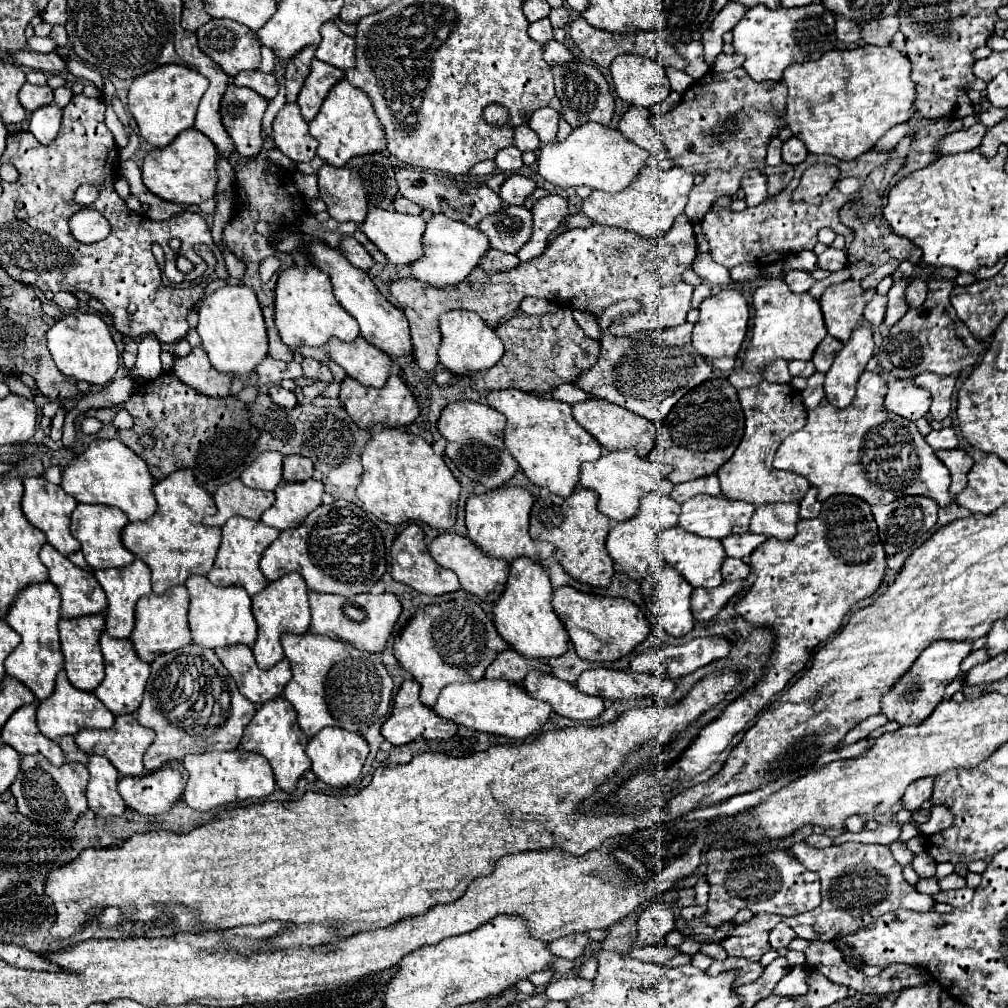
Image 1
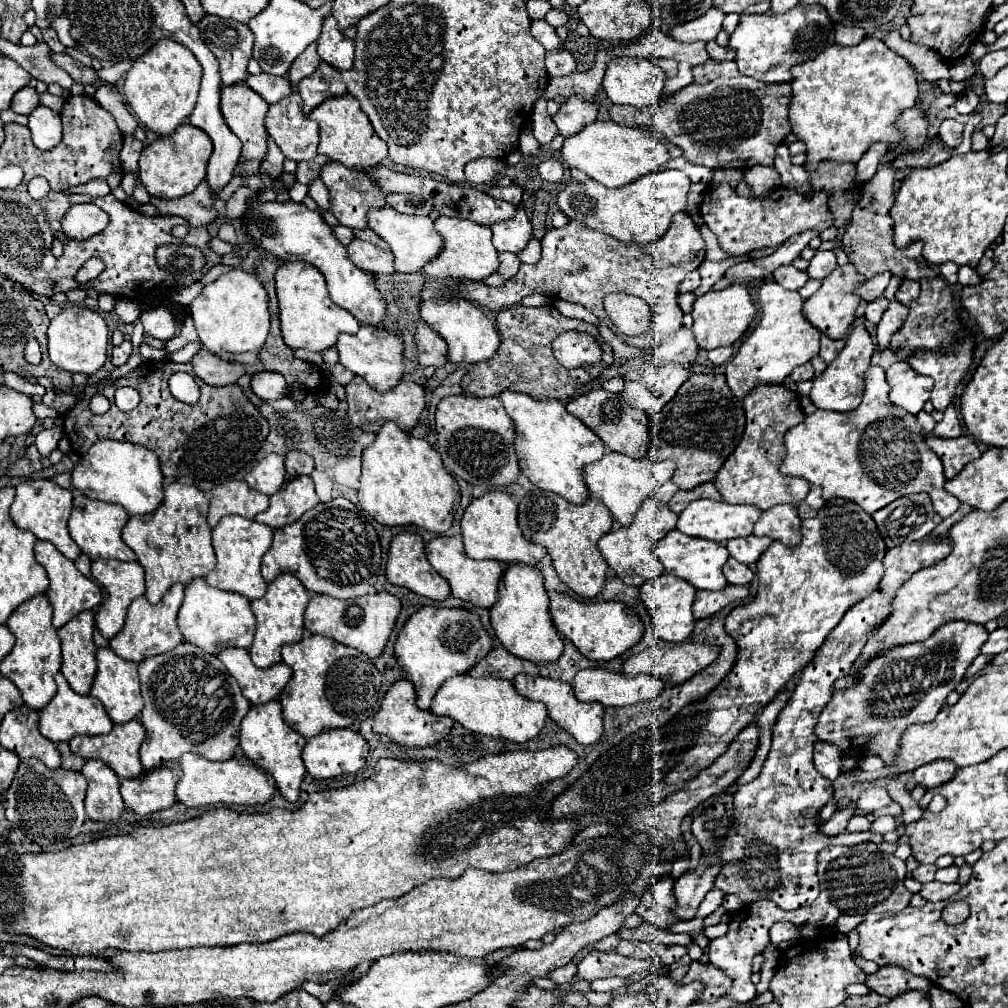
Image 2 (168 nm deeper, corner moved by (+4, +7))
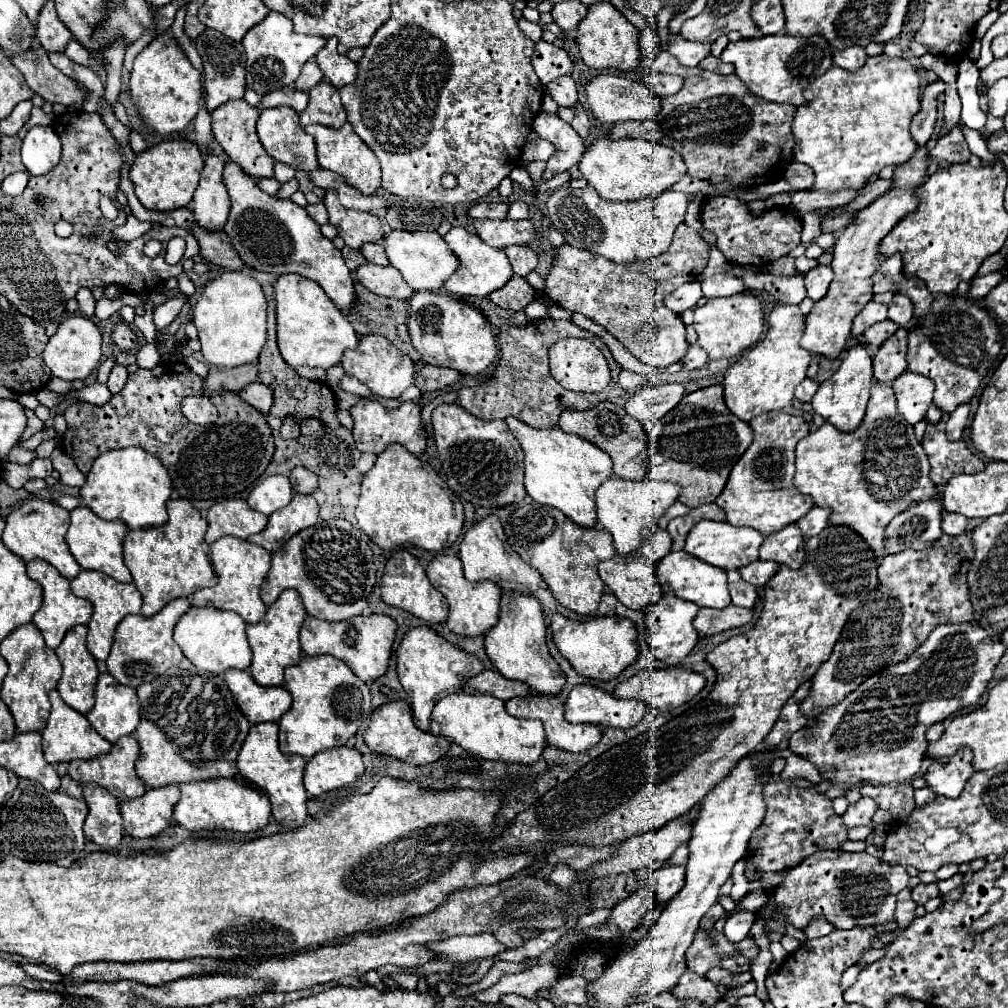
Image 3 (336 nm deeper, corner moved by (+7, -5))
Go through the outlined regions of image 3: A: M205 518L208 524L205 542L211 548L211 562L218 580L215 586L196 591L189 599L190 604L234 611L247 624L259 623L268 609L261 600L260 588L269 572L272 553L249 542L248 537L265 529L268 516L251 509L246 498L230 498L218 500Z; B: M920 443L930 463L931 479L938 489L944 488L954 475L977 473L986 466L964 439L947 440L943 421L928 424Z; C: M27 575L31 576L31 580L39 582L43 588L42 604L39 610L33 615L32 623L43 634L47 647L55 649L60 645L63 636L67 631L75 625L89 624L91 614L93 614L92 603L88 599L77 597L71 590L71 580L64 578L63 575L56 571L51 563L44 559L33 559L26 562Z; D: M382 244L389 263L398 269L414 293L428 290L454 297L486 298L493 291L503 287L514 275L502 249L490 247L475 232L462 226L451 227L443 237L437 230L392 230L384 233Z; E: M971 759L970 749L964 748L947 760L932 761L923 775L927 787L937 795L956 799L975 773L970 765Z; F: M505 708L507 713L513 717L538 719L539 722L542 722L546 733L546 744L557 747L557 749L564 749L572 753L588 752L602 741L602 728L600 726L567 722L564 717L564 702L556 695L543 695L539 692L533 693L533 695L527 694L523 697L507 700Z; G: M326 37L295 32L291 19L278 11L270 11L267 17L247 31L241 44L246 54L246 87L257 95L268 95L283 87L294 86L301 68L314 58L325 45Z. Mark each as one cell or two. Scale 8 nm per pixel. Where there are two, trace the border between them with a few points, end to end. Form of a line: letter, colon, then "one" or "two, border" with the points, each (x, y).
A: two, border (247, 539), (226, 534), (209, 545)
B: one
C: one
D: two, border (443, 237), (443, 241), (455, 255), (458, 266), (442, 283), (441, 292)
E: one
F: one
G: one

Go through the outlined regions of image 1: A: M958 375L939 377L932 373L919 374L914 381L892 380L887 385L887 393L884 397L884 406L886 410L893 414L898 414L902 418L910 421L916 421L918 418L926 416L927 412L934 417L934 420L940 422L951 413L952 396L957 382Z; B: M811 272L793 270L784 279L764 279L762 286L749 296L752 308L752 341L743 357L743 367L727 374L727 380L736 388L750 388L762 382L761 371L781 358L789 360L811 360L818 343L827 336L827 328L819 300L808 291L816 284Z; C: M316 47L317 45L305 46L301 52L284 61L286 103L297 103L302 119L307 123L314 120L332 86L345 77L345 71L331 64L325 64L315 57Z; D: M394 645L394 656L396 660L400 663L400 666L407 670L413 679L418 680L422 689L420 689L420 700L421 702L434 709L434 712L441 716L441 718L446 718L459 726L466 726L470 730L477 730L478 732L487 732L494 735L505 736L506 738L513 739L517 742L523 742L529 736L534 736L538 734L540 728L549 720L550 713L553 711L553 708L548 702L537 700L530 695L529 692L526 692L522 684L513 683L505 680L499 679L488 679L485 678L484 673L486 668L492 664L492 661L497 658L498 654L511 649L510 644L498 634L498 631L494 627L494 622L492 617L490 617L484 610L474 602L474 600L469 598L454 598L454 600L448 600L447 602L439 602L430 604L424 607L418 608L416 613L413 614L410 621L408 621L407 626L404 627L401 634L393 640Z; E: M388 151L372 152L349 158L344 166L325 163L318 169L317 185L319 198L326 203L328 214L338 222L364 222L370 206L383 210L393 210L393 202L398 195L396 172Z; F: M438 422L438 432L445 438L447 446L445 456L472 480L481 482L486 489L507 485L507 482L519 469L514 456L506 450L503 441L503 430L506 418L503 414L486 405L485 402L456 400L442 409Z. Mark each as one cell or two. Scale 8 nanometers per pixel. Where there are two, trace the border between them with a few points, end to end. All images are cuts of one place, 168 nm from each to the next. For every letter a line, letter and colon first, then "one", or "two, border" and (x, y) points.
A: two, border (914, 381), (916, 385), (921, 386), (930, 394), (929, 410)
B: two, border (784, 279), (785, 283), (793, 291), (807, 292)
C: two, border (314, 56), (310, 61), (309, 71), (297, 93), (297, 102)
D: two, border (484, 678), (482, 677), (475, 681), (452, 682), (446, 685), (437, 695), (433, 707)
E: one
F: one

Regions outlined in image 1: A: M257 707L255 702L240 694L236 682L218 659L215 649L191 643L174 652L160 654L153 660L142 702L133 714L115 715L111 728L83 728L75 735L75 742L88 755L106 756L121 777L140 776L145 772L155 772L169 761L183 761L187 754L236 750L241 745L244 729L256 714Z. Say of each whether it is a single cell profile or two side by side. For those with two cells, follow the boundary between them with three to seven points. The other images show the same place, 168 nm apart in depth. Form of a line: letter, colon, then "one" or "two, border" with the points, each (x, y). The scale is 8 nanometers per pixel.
A: two, border (133, 714), (140, 723), (154, 732), (153, 739), (142, 757), (142, 765), (146, 771)

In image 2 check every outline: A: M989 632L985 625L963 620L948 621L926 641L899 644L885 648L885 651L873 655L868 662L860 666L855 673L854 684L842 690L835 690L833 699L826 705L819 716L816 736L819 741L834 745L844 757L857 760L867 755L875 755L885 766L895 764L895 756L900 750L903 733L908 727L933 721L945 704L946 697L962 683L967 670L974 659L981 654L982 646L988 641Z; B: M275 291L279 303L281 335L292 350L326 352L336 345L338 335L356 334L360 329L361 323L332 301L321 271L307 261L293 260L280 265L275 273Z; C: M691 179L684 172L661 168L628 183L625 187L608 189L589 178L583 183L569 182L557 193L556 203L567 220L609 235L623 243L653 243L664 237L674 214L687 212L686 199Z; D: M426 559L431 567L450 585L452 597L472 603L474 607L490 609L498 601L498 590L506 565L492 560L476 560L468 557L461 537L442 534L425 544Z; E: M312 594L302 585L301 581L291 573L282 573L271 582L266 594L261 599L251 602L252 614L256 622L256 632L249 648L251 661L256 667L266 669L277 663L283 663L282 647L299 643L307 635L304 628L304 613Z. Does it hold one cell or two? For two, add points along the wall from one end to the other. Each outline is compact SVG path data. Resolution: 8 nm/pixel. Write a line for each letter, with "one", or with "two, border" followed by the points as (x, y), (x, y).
A: one
B: one
C: one
D: one
E: one

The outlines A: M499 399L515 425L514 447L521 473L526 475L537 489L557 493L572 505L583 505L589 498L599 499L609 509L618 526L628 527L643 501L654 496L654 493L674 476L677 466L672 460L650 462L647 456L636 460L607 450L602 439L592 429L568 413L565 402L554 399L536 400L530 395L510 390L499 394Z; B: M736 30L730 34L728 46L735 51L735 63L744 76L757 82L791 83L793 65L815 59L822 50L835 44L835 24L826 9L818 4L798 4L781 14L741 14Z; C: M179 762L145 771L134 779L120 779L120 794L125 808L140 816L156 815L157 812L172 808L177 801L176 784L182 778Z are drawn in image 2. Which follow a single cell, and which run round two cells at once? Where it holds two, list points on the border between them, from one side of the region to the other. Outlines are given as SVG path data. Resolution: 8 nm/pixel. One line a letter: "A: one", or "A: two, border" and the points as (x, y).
A: two, border (607, 450), (598, 460), (591, 462), (584, 469), (585, 485), (591, 497)
B: one
C: one

